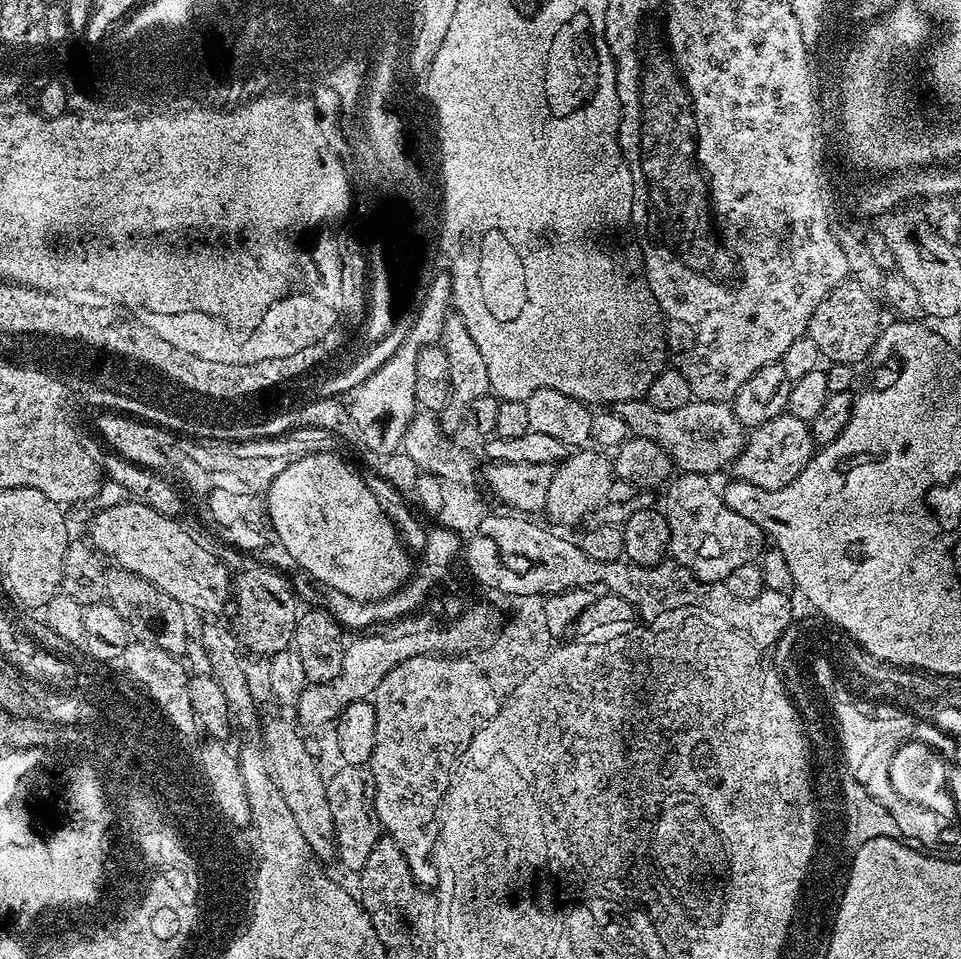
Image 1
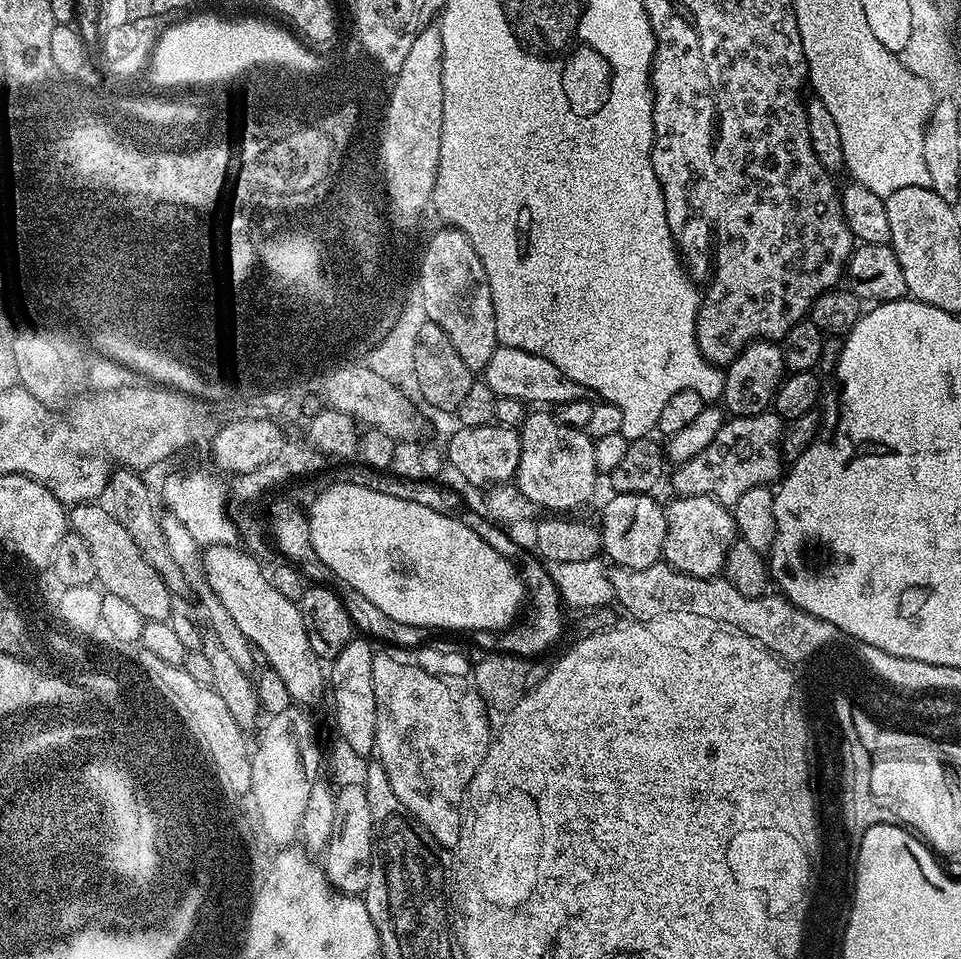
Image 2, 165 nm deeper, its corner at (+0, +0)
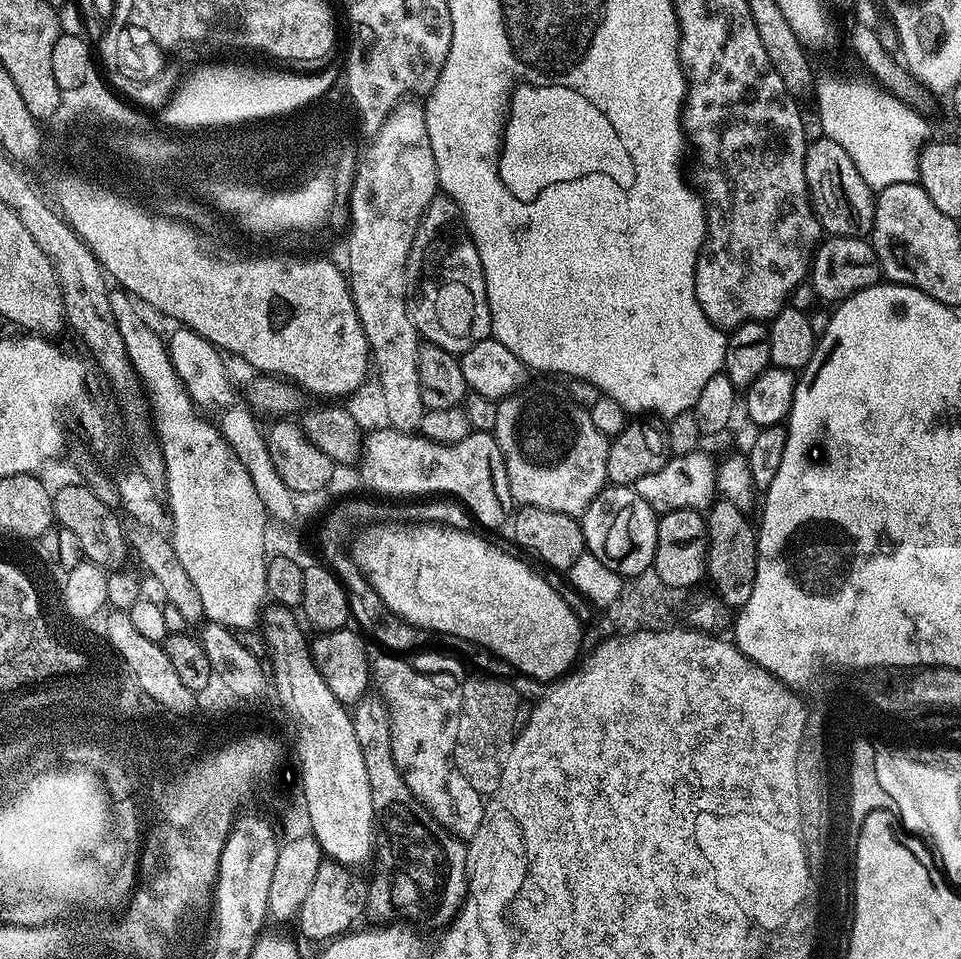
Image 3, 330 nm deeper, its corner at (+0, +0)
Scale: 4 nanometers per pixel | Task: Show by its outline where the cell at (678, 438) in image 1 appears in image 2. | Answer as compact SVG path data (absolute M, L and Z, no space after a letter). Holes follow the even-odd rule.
M497 346L494 354L490 354L490 362L484 367L482 379L498 398L518 398L528 406L555 406L583 400L586 396L586 389L578 382L566 378L562 370L554 366L554 362L546 362L546 358L538 354L517 348Z

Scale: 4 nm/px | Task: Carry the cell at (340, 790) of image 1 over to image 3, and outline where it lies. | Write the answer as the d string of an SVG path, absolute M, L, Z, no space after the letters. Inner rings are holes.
M325 859L318 866L314 882L310 885L309 893L302 902L298 913L300 932L308 940L331 942L337 936L343 936L353 927L352 924L361 915L365 915L368 906L368 884L355 876L355 871L349 870L335 860Z

